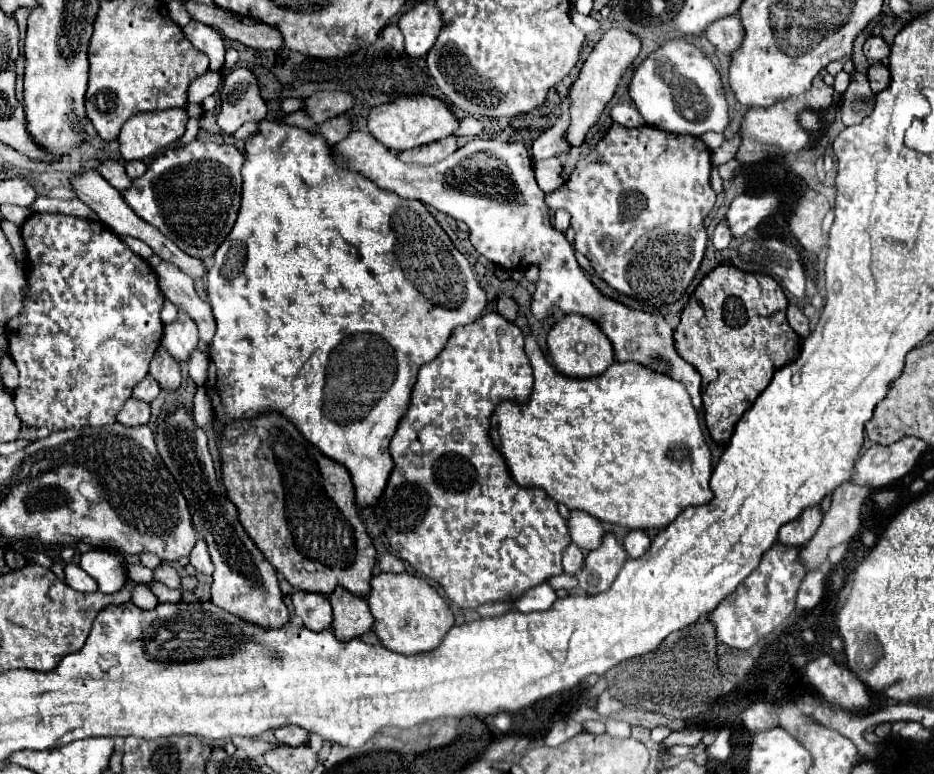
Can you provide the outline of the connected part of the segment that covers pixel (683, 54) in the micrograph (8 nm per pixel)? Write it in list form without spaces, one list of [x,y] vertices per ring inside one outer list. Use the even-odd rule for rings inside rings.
[[[684,39],[666,41],[634,71],[630,97],[650,127],[668,133],[700,137],[706,131],[722,133],[728,125],[728,103],[716,67]]]

